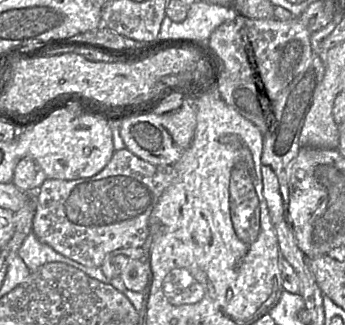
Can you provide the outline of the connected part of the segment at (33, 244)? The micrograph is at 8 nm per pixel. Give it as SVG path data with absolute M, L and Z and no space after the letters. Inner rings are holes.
M33 232L29 233L24 239L17 254L31 272L36 271L47 263L59 262L77 268L91 278L95 278L104 283L110 283L110 280L106 278L100 267L87 267L59 254L49 245L39 241Z

